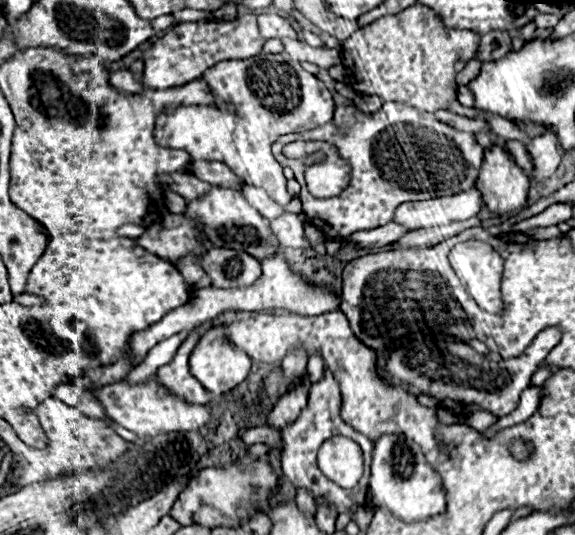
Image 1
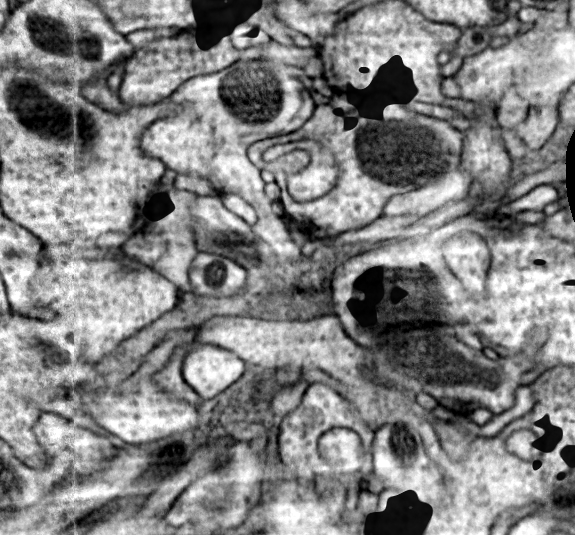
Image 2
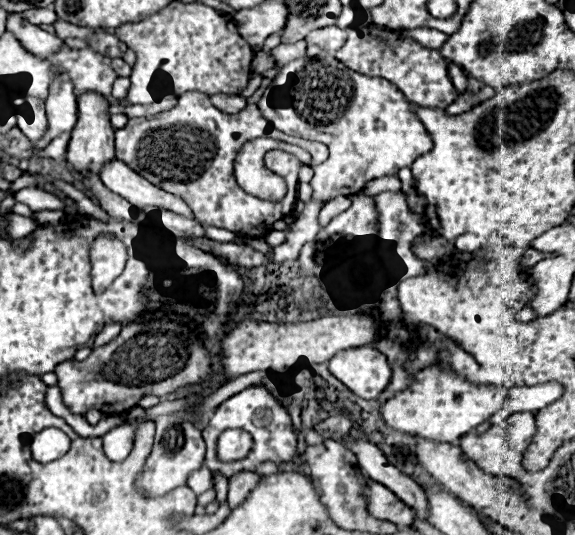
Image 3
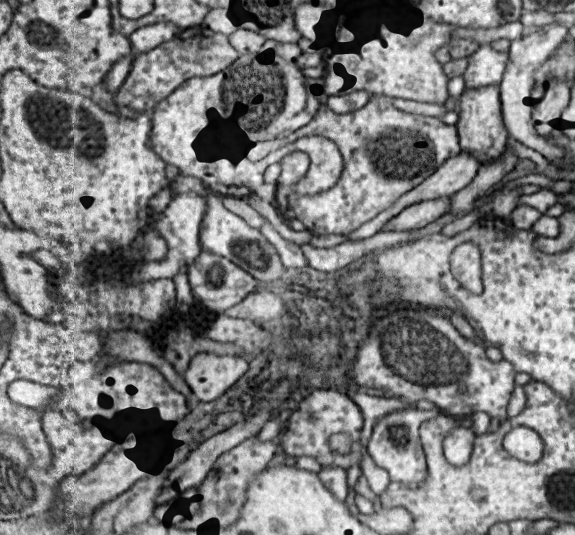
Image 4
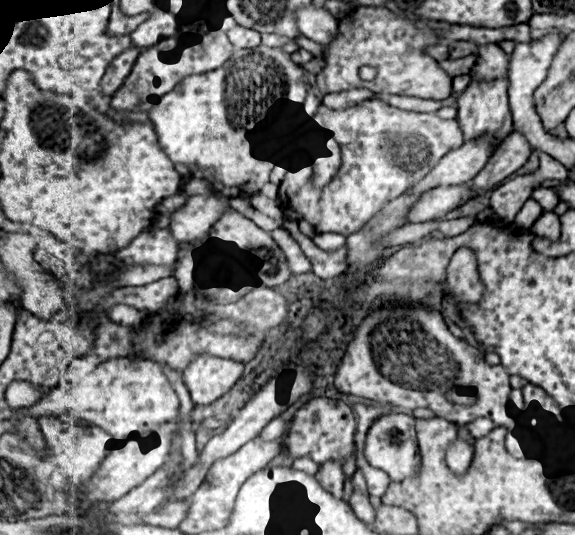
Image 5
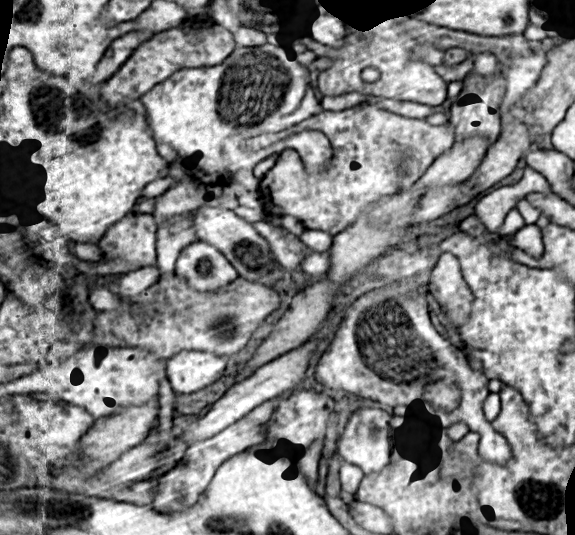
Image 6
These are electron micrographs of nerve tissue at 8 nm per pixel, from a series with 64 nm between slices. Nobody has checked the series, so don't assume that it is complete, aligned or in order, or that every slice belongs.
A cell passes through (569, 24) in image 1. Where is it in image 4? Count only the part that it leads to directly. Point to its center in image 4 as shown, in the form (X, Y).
(529, 53)

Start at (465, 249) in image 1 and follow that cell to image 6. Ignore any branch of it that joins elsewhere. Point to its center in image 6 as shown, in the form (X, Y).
(447, 284)

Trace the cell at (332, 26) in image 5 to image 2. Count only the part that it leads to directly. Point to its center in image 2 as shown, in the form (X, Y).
(291, 9)

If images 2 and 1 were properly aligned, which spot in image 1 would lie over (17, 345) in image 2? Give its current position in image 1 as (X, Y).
(18, 331)

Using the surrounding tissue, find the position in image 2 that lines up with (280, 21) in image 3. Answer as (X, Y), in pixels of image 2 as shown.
(294, 21)

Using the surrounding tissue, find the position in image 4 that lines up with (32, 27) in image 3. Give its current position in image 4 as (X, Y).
(542, 27)

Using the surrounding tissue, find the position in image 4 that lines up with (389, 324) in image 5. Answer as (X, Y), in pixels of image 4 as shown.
(396, 316)

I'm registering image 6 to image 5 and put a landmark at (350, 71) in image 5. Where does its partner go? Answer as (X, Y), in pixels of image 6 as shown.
(351, 73)

